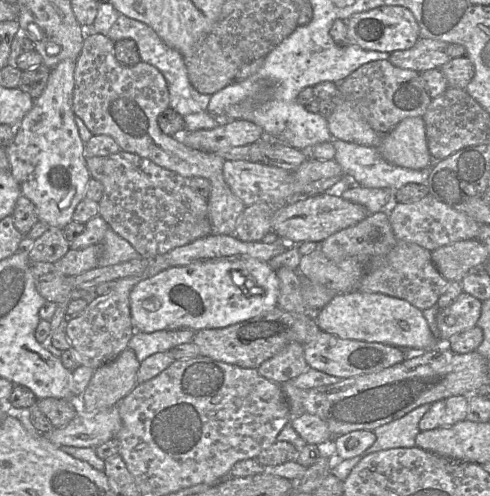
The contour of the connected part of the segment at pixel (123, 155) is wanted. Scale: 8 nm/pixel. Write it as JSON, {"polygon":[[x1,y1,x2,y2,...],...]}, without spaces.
{"polygon":[[123,150,108,156,86,157,86,164,91,177,103,185,99,214,142,257,154,259,212,234,208,200,192,189,189,178]]}

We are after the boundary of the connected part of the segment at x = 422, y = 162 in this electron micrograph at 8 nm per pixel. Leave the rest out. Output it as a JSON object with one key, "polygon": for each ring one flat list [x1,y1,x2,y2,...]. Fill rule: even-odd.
{"polygon":[[422,117,402,120,382,135,377,149,387,162,404,168,422,170,432,167,434,162,428,149]]}

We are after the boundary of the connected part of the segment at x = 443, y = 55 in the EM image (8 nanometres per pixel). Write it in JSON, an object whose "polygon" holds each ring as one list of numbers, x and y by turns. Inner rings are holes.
{"polygon":[[419,38,410,49,392,52,388,60,395,67,418,73,439,69,451,59,447,53,448,45,438,40]]}

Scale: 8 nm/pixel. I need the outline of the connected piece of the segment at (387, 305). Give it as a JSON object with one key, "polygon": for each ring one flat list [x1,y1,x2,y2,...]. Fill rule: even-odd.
{"polygon":[[360,290,337,294,327,305,312,315,321,331,342,339,383,343,413,353,438,345,420,309,406,300,385,294,366,293]]}

